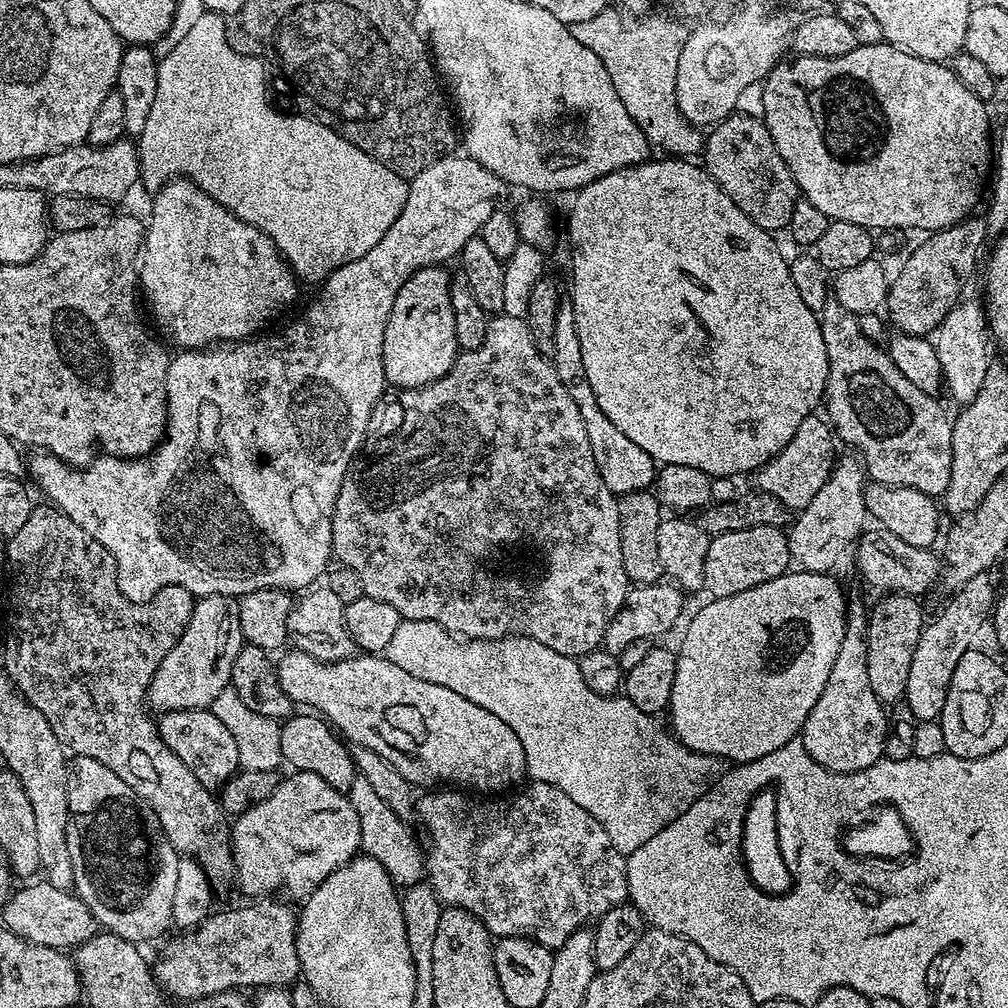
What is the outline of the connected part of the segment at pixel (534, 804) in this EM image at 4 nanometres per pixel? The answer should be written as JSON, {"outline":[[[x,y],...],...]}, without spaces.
{"outline":[[[528,782],[503,794],[469,794],[464,790],[428,790],[425,792],[428,793],[421,800],[419,797],[418,800],[418,816],[420,812],[420,820],[424,823],[429,838],[432,839],[429,844],[426,844],[426,880],[432,885],[440,901],[454,908],[464,908],[470,914],[477,916],[493,937],[525,936],[538,941],[542,946],[555,950],[562,946],[562,942],[566,942],[571,932],[577,932],[589,922],[604,916],[606,910],[610,910],[615,904],[623,904],[629,899],[628,879],[626,878],[628,862],[625,853],[616,849],[610,834],[606,834],[598,818],[594,818],[594,814],[586,814],[586,810],[582,810],[582,806],[578,806],[578,802],[570,798],[570,794],[562,794],[562,790],[539,782]]]}

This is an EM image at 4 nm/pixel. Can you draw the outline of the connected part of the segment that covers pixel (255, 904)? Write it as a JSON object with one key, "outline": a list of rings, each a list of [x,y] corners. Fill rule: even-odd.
{"outline":[[[256,898],[248,902],[245,908],[232,908],[229,912],[219,912],[219,910],[216,910],[206,917],[203,922],[196,925],[195,928],[180,934],[180,937],[161,954],[160,961],[155,961],[154,975],[156,981],[160,983],[161,989],[167,995],[169,992],[170,995],[177,996],[180,1002],[187,1002],[202,998],[204,995],[214,995],[220,991],[230,991],[232,989],[249,990],[248,988],[252,988],[251,990],[260,990],[266,988],[283,988],[291,985],[301,975],[300,963],[298,962],[298,946],[296,945],[296,922],[298,916],[294,908],[291,908],[291,906],[293,907],[291,903],[288,903],[288,905],[283,904],[283,902],[288,903],[280,898]]]}

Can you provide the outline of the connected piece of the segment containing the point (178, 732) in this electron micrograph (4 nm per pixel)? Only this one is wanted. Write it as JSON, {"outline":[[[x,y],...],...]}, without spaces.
{"outline":[[[191,708],[190,710],[174,710],[165,712],[159,717],[158,727],[162,742],[190,766],[190,771],[202,786],[213,790],[223,788],[232,775],[241,771],[237,743],[226,725],[206,708]]]}

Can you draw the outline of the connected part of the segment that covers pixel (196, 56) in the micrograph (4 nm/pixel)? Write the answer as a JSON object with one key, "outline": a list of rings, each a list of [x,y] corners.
{"outline":[[[201,11],[201,16],[185,30],[180,36],[180,41],[169,50],[165,56],[159,57],[158,66],[158,90],[154,93],[154,106],[150,109],[150,119],[146,122],[146,130],[138,138],[138,151],[140,154],[140,179],[143,187],[148,187],[152,194],[155,194],[173,178],[187,178],[195,182],[204,192],[210,194],[212,198],[222,206],[234,213],[238,218],[266,234],[278,246],[278,250],[283,254],[285,262],[292,267],[292,273],[301,281],[317,280],[323,282],[328,279],[328,275],[334,270],[338,270],[346,262],[354,262],[366,254],[366,250],[371,250],[382,242],[382,234],[394,226],[394,218],[402,214],[402,206],[406,206],[408,197],[408,184],[405,177],[394,174],[382,162],[378,162],[370,154],[358,150],[346,138],[342,138],[333,128],[318,123],[311,116],[295,114],[287,116],[284,112],[279,112],[272,105],[272,100],[268,97],[268,75],[269,69],[264,61],[256,56],[243,56],[230,46],[228,41],[228,26],[225,17],[218,12]]]}

